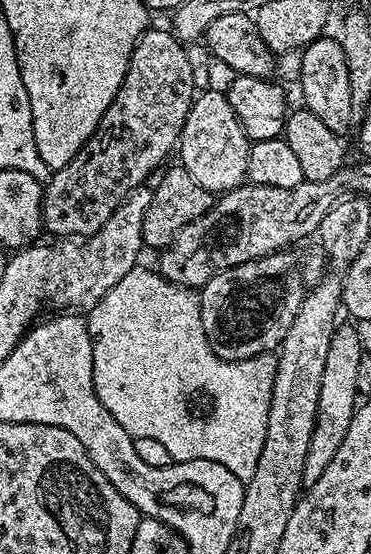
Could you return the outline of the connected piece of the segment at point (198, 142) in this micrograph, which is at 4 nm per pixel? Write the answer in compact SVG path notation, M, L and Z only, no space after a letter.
M208 89L202 92L194 98L181 130L179 163L191 173L191 177L195 177L195 181L199 181L199 185L203 185L203 189L224 193L246 182L251 140L245 136L239 117L235 117L235 109L231 109L226 92Z

